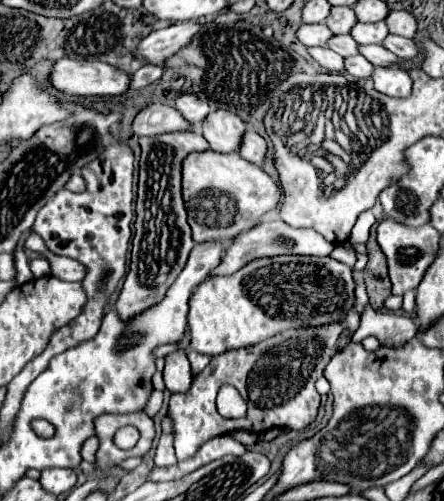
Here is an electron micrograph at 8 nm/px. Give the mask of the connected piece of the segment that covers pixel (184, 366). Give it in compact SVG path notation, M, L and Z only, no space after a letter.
M178 349L166 357L164 383L170 393L186 393L190 389L192 373L190 373L190 361L184 351Z

